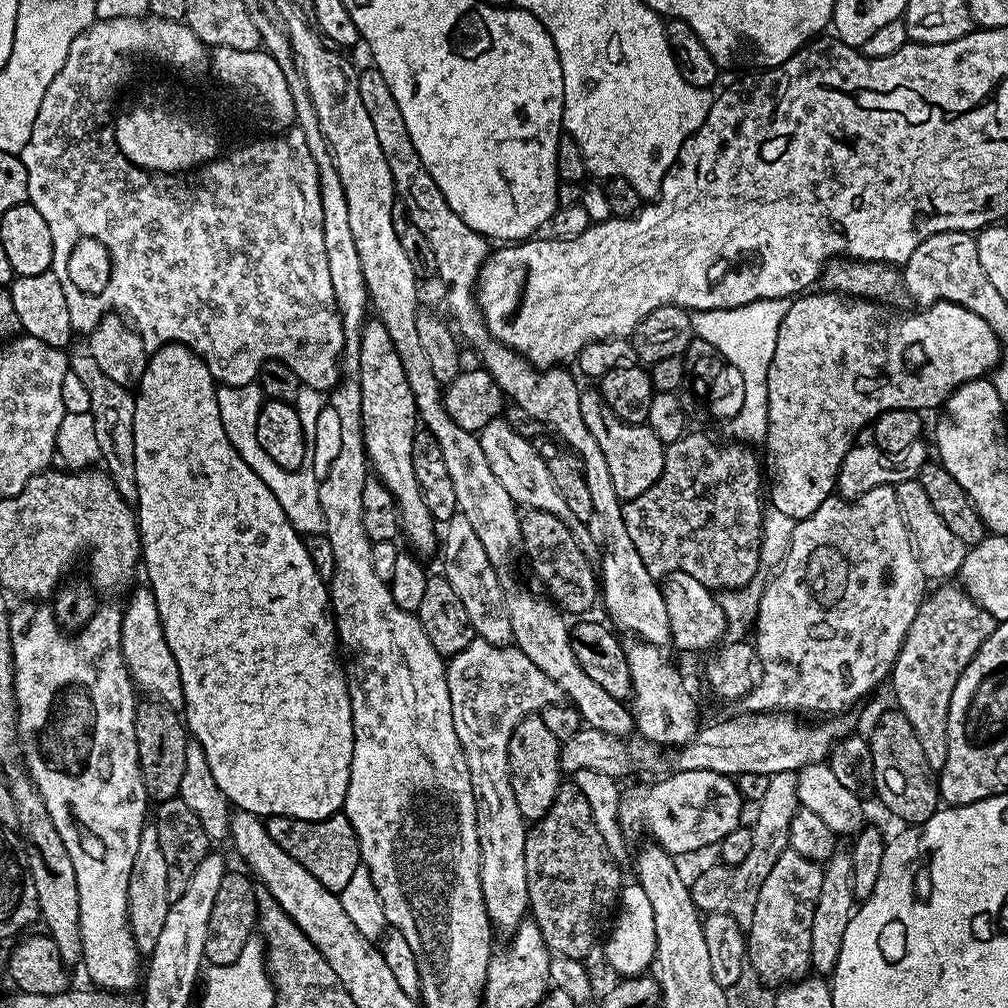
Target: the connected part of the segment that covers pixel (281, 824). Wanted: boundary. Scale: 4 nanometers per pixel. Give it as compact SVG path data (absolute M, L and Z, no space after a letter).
M343 814L327 816L324 820L299 820L293 816L269 816L266 823L270 838L294 858L301 866L306 866L326 890L341 893L354 878L354 870L362 867L360 858L360 843L356 837L354 826Z

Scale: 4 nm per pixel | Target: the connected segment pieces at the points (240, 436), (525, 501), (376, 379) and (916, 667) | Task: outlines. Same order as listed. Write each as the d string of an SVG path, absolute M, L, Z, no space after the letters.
M259 383L243 384L237 388L227 386L217 387L216 401L220 407L220 417L222 426L226 430L226 438L238 450L238 454L266 482L266 486L278 498L286 518L294 526L294 530L303 534L305 537L314 536L324 532L324 511L318 502L318 490L316 489L318 480L314 475L307 476L304 472L287 472L282 465L276 461L277 457L262 450L262 446L256 437L256 419L260 413L261 406L265 402L264 391L260 389Z
M497 418L485 424L478 435L482 454L486 454L486 462L490 462L490 470L494 470L498 482L502 482L502 487L506 489L506 494L510 494L514 503L521 509L534 508L554 514L559 520L566 522L581 550L589 554L597 551L598 544L597 541L596 544L592 541L591 530L572 513L572 508L568 505L563 490L556 485L547 462L540 457L539 450L518 429L511 428L504 418Z
M368 319L363 321L363 323L365 322L364 329L360 332L360 408L358 407L358 415L364 433L364 451L375 479L384 484L395 500L402 536L405 536L418 551L428 552L435 544L437 547L438 528L430 510L426 510L426 502L422 502L418 480L414 478L412 440L418 431L416 403L410 390L410 384L406 382L406 374L402 371L402 362L399 361L398 354L386 334L386 326L382 326L382 322L378 319Z
M952 582L939 585L937 592L929 591L920 604L918 614L914 614L914 622L910 622L910 630L900 647L896 661L892 663L890 685L896 695L895 707L914 726L914 734L922 746L922 754L926 754L926 762L934 770L939 770L946 762L948 749L948 715L950 714L950 698L954 698L954 686L958 686L958 678L962 678L962 670L978 654L982 642L994 634L997 621L978 602L968 597L963 587Z

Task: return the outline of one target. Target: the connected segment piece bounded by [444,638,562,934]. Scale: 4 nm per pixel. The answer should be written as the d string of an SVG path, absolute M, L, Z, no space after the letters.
M473 638L462 651L455 653L447 661L444 677L446 678L446 686L450 690L450 706L454 714L454 730L458 734L458 742L462 746L462 750L466 754L466 762L470 770L470 786L474 790L474 806L476 807L476 825L478 826L478 846L480 847L480 885L482 886L482 898L486 906L486 914L492 922L493 929L500 928L505 934L511 933L519 924L523 923L524 917L529 913L529 902L527 896L527 880L526 880L526 840L528 828L522 810L518 810L518 802L514 798L514 786L510 786L510 758L508 757L508 747L510 746L510 734L514 734L514 726L518 726L518 722L522 722L524 716L530 716L539 713L541 708L548 704L555 704L561 699L562 691L560 687L553 682L546 674L542 674L542 670L530 662L530 658L526 658L526 654L522 654L520 649L515 646L501 646L491 644L479 638Z

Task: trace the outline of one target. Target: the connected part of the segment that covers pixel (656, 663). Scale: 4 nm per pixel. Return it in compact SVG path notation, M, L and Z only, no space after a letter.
M628 638L623 641L626 662L630 666L632 694L630 707L634 728L652 744L679 746L688 744L698 731L696 724L696 700L684 685L684 676L668 661L665 649L647 640Z

